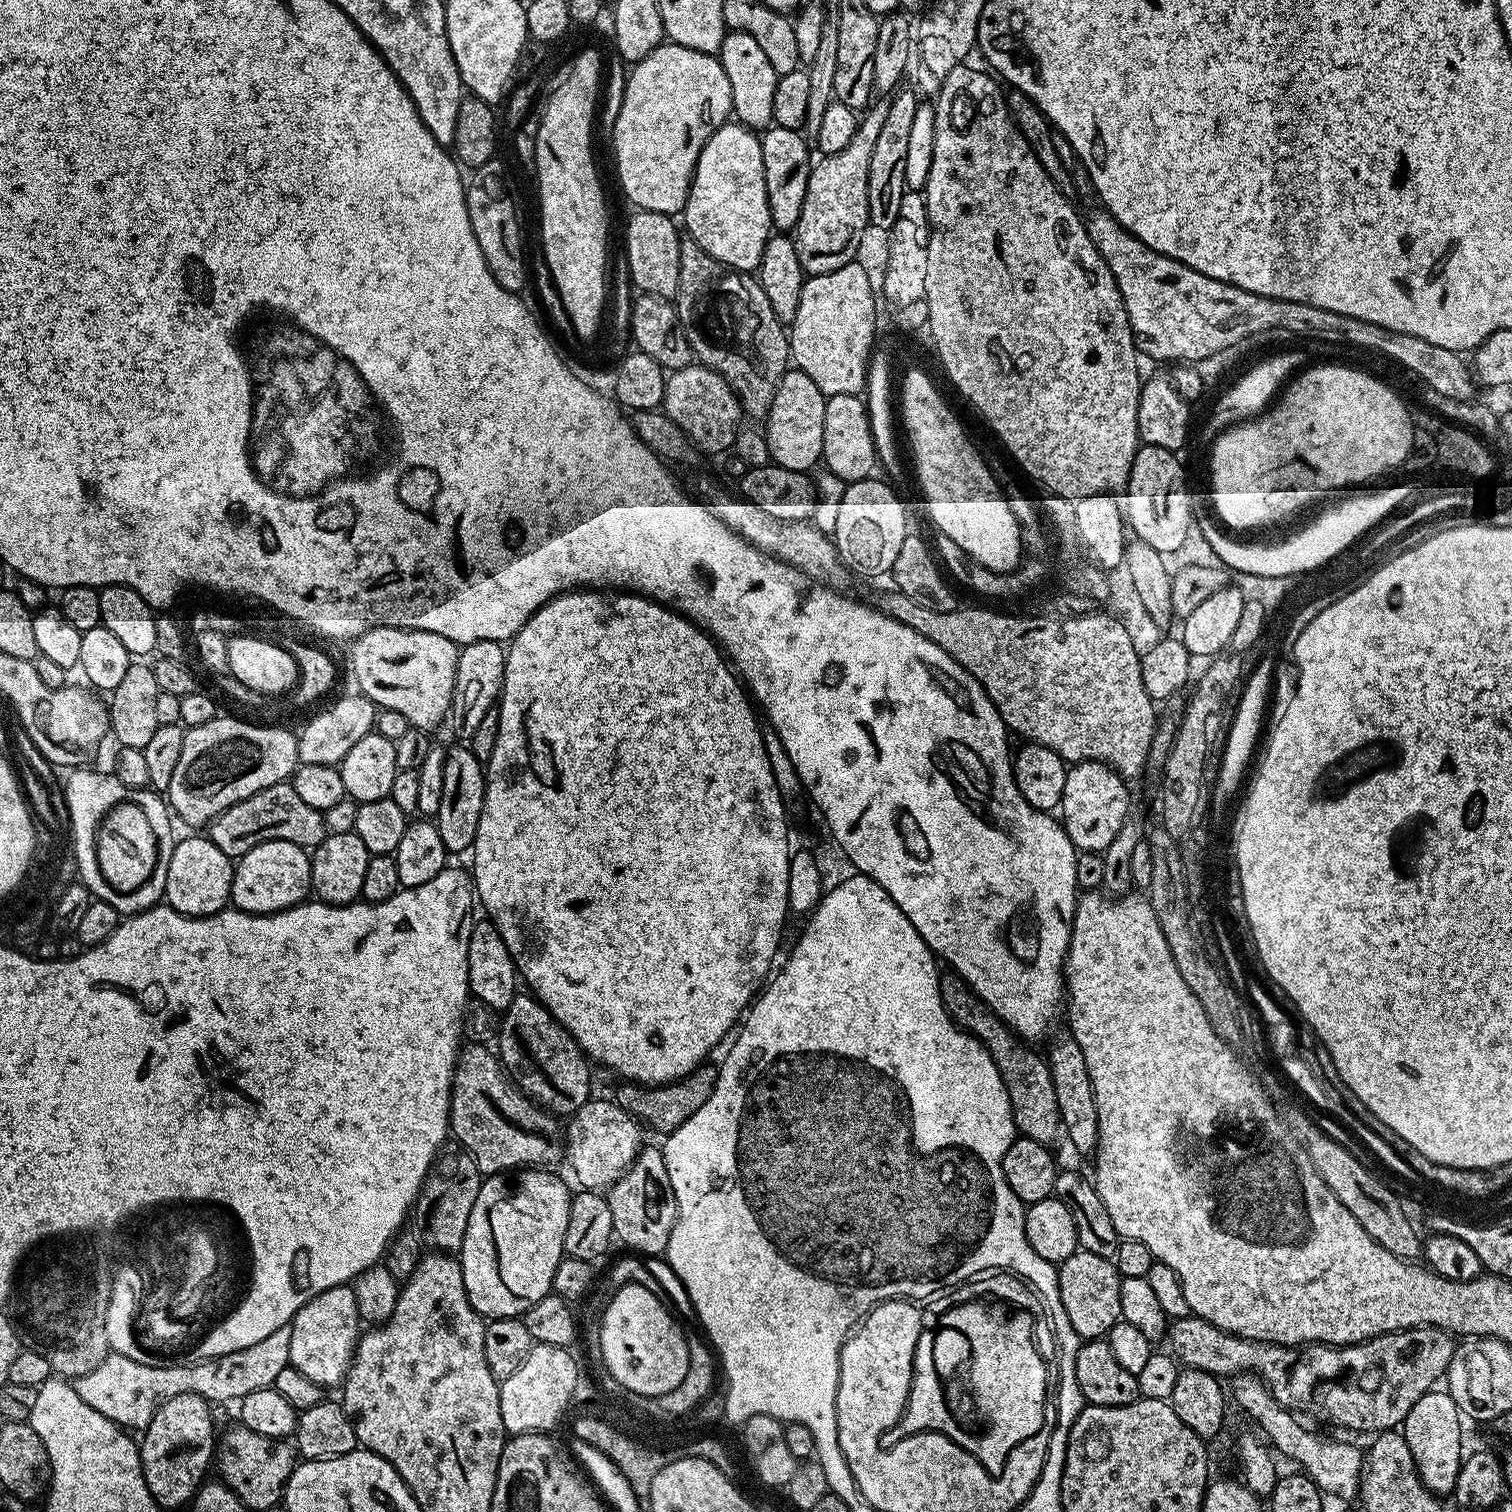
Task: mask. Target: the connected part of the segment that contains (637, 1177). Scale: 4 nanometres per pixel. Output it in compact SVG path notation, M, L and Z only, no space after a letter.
M641 1147L636 1161L606 1192L610 1218L614 1218L613 1233L621 1239L625 1249L645 1257L667 1253L676 1221L676 1199L670 1186L670 1174L666 1174L663 1151L659 1147L648 1147Z

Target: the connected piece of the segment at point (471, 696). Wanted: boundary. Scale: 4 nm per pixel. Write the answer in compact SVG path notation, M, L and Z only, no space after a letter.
M479 640L461 647L450 713L450 725L457 741L471 741L474 730L478 730L482 718L486 718L486 710L497 707L500 691L504 688L505 655L505 645L499 640Z

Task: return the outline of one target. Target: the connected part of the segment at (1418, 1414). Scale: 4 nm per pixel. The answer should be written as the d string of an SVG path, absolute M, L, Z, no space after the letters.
M1433 1390L1422 1394L1422 1398L1414 1402L1410 1414L1406 1414L1404 1419L1402 1434L1406 1438L1406 1446L1410 1446L1410 1454L1416 1463L1416 1472L1420 1476L1420 1481L1434 1493L1455 1493L1456 1479L1466 1452L1460 1420L1462 1421L1460 1408L1447 1390Z

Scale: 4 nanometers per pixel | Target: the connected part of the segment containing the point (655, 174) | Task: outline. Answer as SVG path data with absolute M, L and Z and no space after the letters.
M671 42L659 44L646 58L642 58L637 64L631 65L632 73L628 76L628 81L624 84L624 97L620 100L620 109L616 112L616 125L612 128L612 148L616 151L616 176L620 179L620 188L624 191L624 196L636 210L645 212L657 212L675 217L683 213L688 192L692 188L692 176L696 172L696 163L702 154L702 146L710 137L719 130L723 124L729 123L732 111L732 95L730 94L730 78L726 78L726 70L720 64L719 59L713 53L702 50L690 50L686 46L678 46Z

